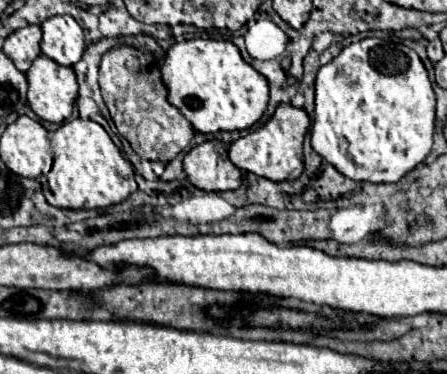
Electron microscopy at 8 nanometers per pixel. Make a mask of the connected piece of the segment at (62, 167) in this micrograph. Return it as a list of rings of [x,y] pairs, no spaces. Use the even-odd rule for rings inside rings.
[[[82,118],[64,122],[54,132],[50,144],[54,166],[40,184],[47,202],[52,206],[74,210],[104,208],[126,200],[138,188],[132,164],[120,154],[108,132],[98,122]]]

